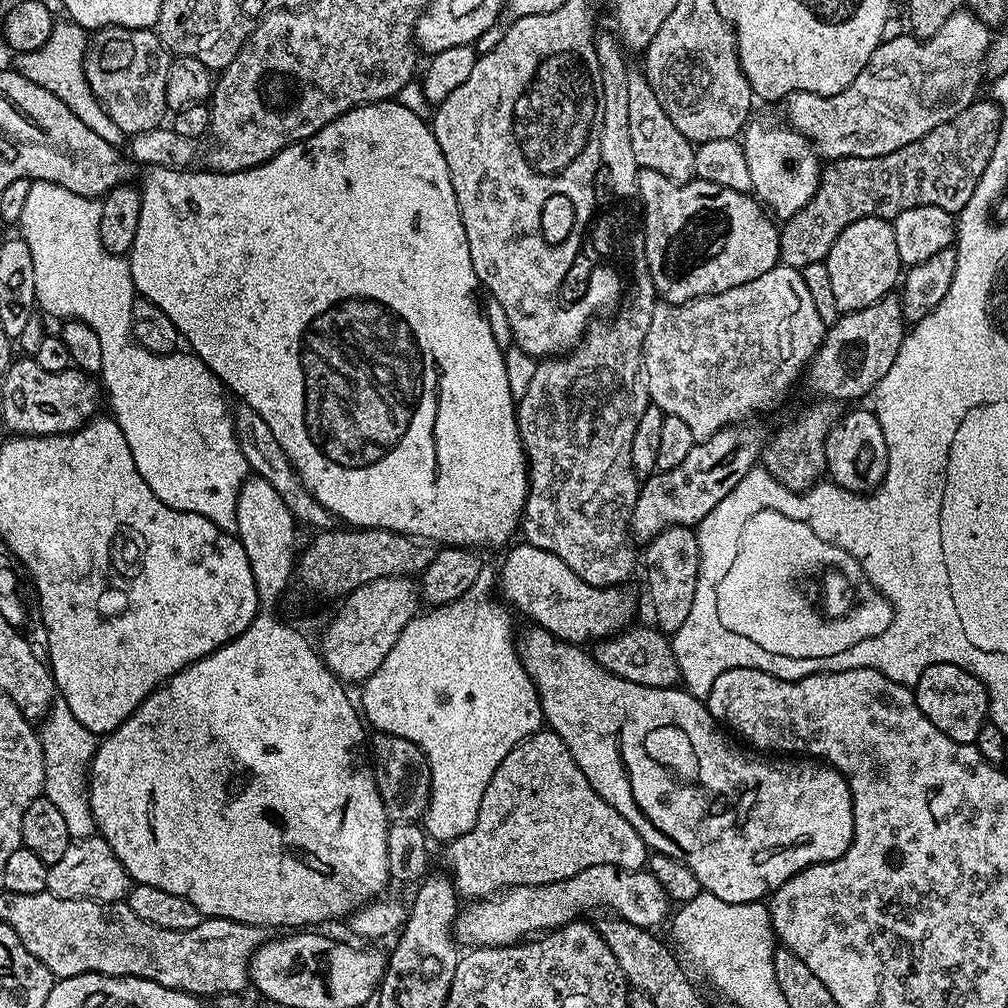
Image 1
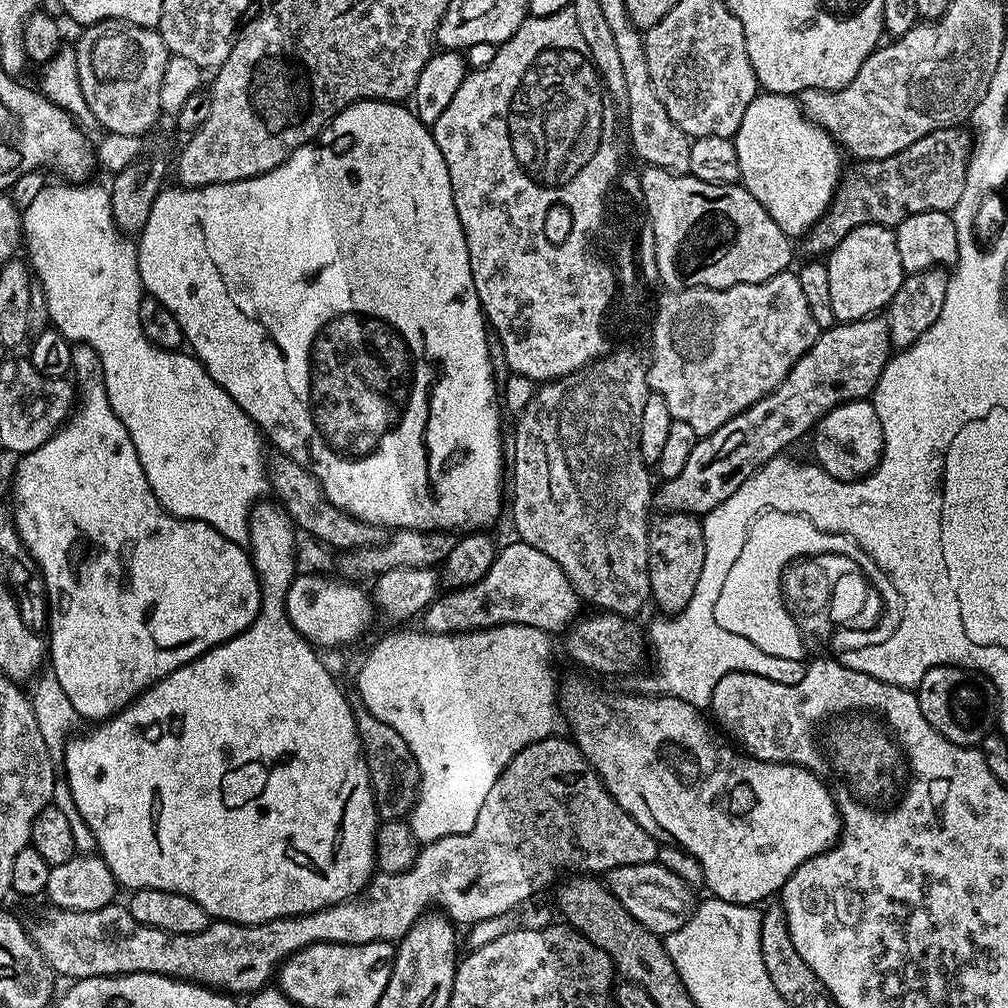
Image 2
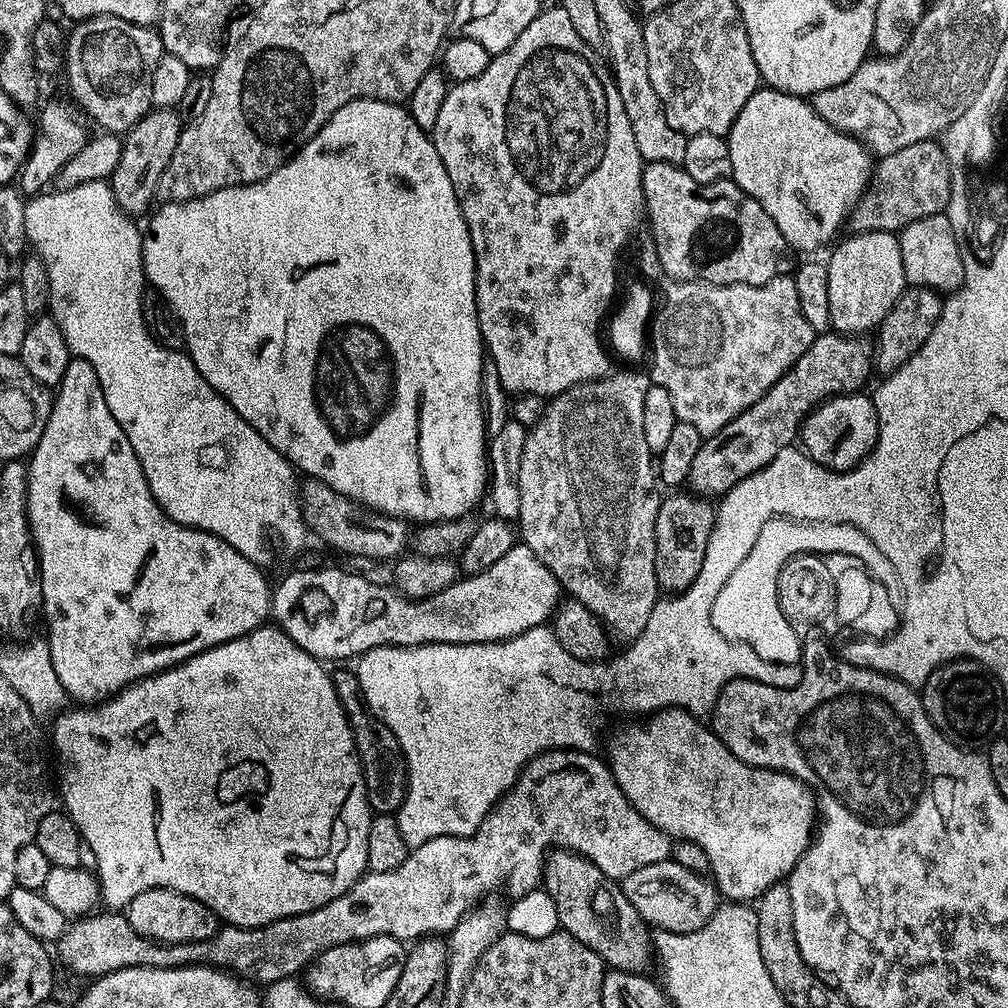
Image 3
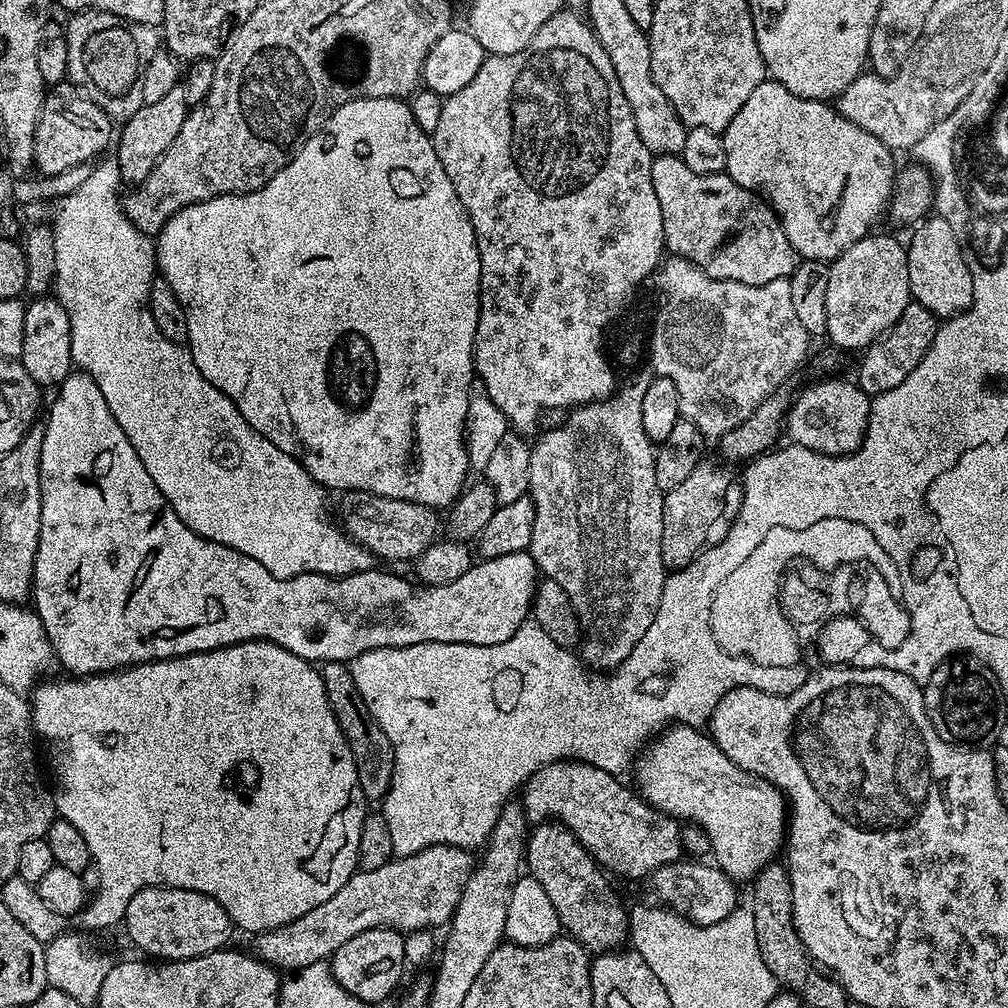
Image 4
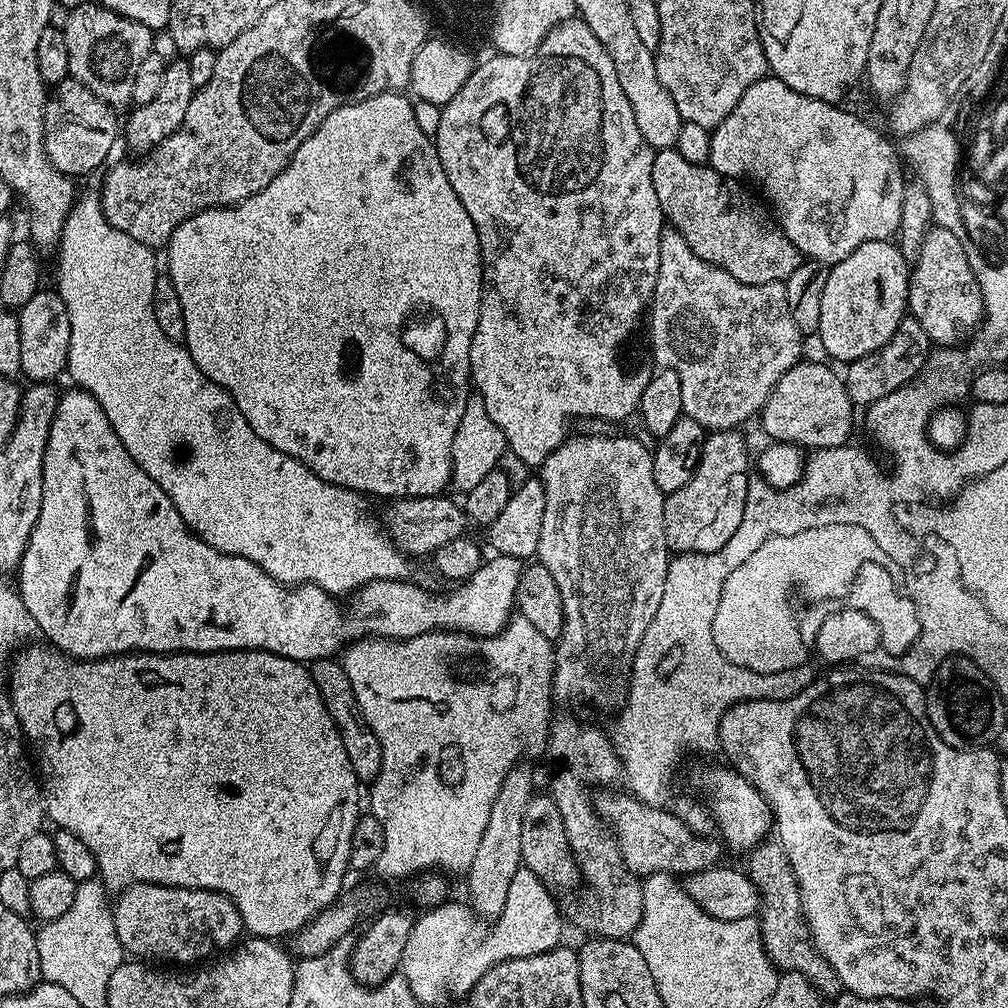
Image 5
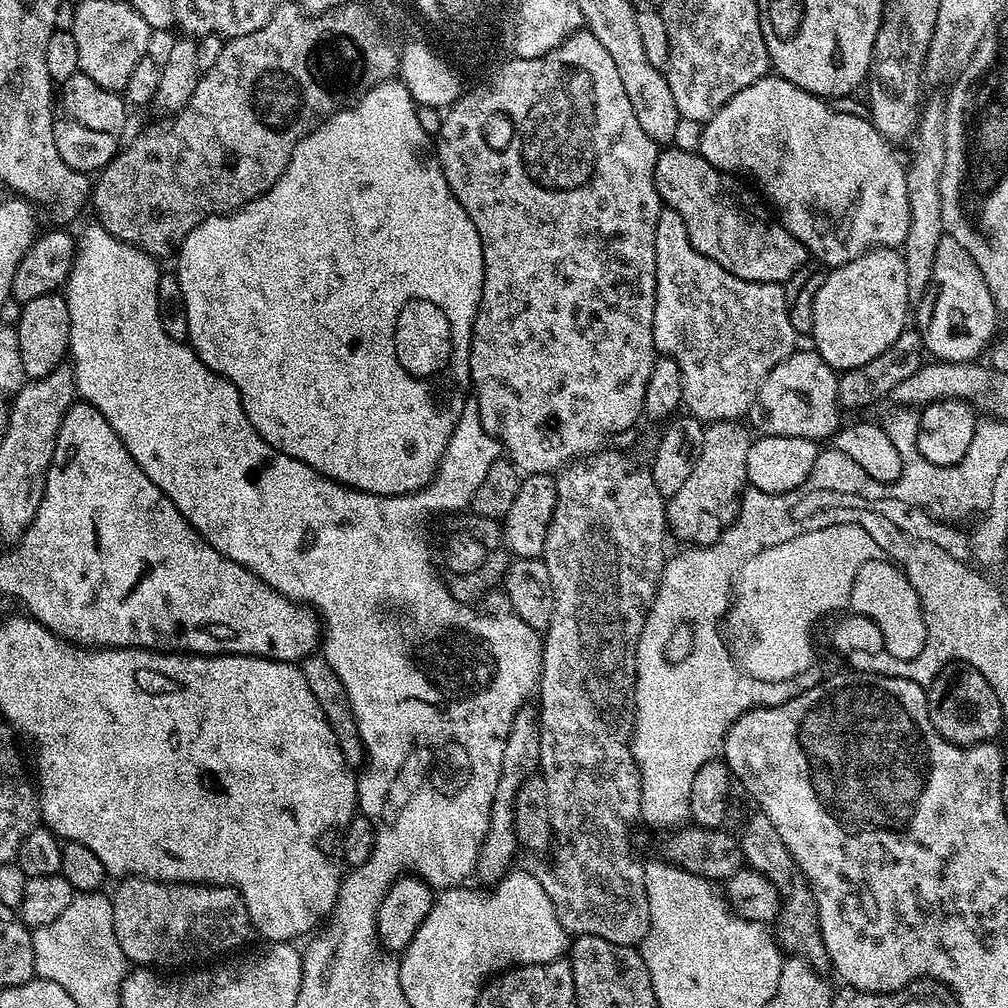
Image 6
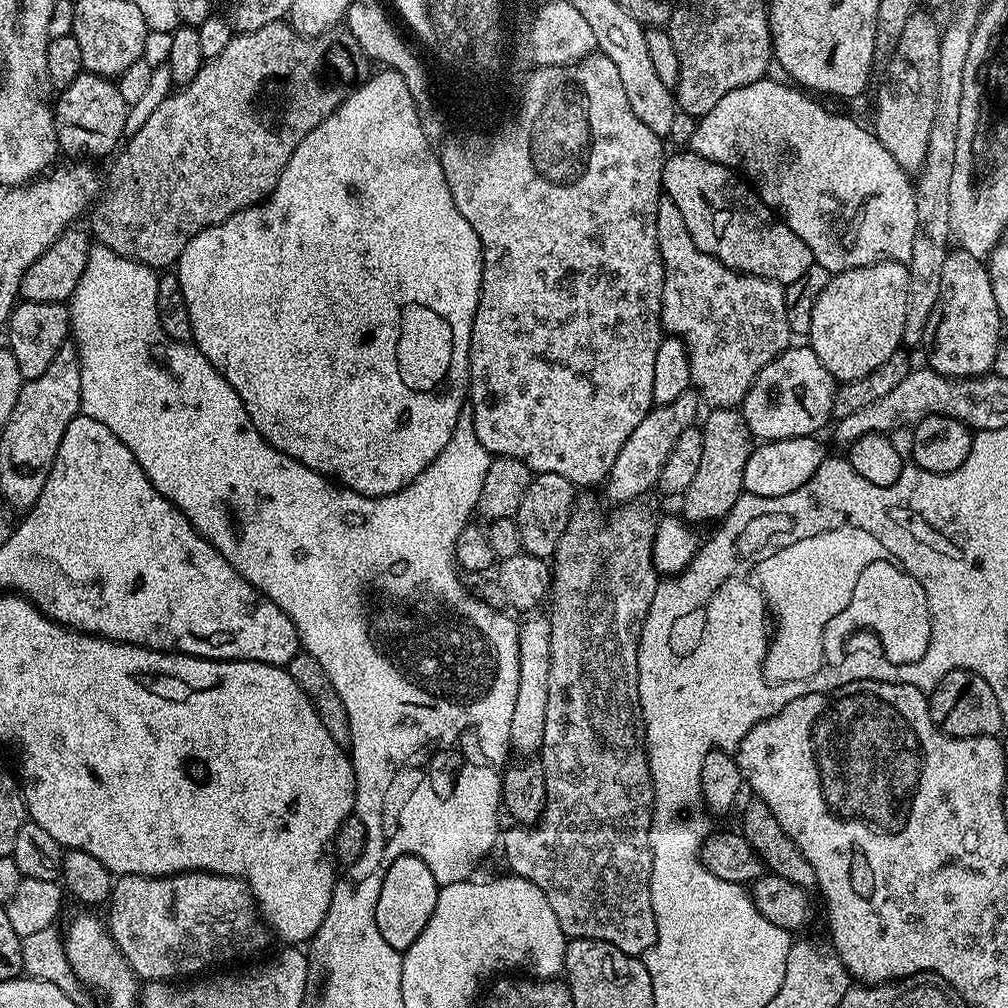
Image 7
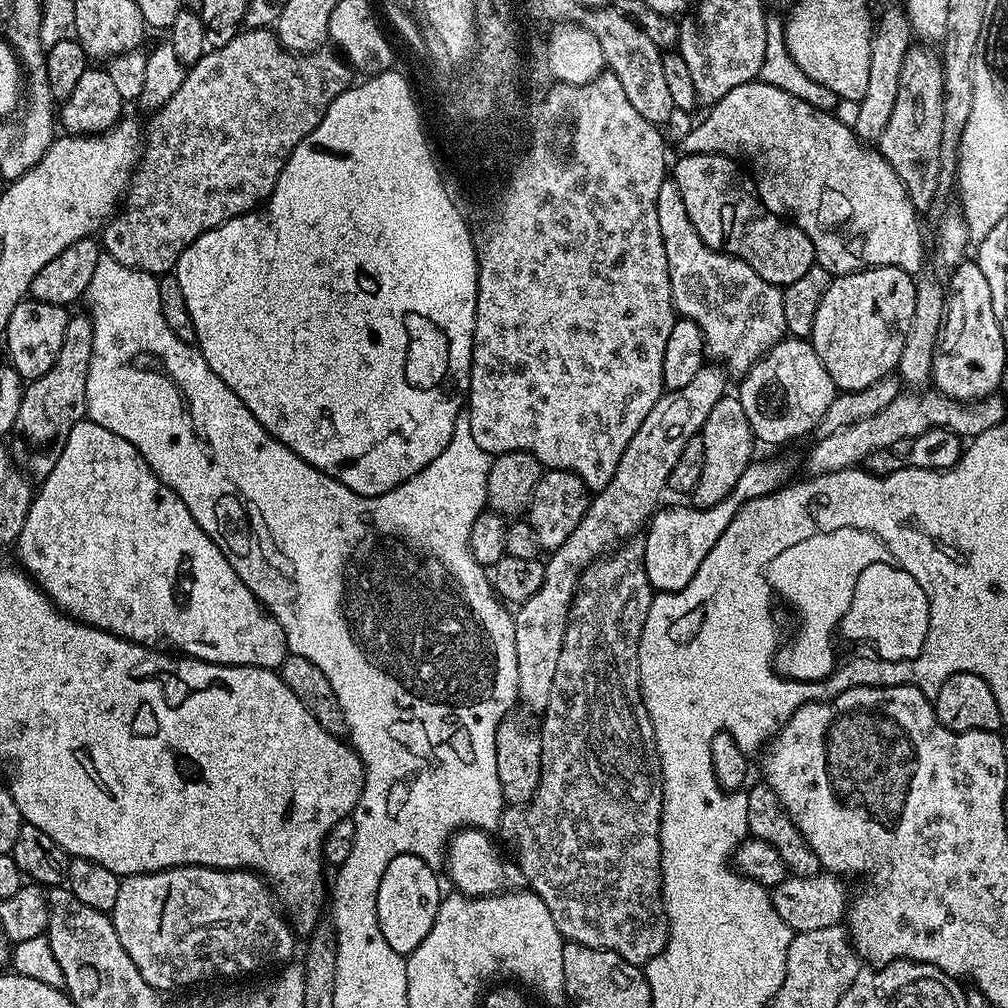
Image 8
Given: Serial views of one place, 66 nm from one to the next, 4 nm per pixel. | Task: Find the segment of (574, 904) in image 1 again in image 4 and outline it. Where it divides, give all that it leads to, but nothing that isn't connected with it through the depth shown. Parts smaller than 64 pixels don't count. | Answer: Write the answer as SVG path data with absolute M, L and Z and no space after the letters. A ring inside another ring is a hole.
M681 858L674 864L667 864L658 870L654 870L650 877L652 883L652 892L657 896L661 905L667 906L671 911L675 912L677 917L689 920L689 925L705 928L706 926L714 926L718 922L722 922L730 915L731 912L737 911L736 904L736 888L737 881L729 878L726 873L717 868L712 862L697 862L692 858Z

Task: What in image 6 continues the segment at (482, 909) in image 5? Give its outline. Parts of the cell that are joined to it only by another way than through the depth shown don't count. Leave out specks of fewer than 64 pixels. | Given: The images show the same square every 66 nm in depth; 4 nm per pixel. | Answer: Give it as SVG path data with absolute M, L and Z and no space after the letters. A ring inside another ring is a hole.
M525 706L520 708L518 714L514 716L514 722L510 726L510 734L504 743L504 749L502 750L502 770L498 774L498 790L494 790L494 802L490 806L490 826L476 859L475 875L477 877L481 876L486 882L485 885L491 886L497 880L503 878L507 872L513 871L514 864L512 864L512 859L516 856L516 848L518 849L516 831L514 830L514 798L518 794L518 786L522 786L522 782L526 782L526 778L533 776L539 767L540 718L535 707Z

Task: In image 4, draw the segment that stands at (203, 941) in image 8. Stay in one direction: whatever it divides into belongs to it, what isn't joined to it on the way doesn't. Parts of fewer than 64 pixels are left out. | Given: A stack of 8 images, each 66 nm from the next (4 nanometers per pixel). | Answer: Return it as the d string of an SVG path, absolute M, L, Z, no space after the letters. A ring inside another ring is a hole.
M143 888L130 898L130 906L126 906L126 914L122 928L128 931L132 944L141 948L143 955L155 958L160 962L189 960L205 956L211 952L219 952L234 933L232 920L206 894L198 894L194 890L181 888Z

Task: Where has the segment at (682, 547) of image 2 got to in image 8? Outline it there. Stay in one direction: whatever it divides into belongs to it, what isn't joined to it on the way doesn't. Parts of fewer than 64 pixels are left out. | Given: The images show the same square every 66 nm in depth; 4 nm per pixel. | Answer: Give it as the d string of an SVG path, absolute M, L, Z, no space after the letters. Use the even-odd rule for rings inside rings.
M725 394L721 400L714 402L714 410L710 410L710 415L706 417L699 437L704 451L702 478L698 478L698 486L690 493L690 500L697 508L709 508L732 493L734 486L738 486L738 478L742 478L746 466L754 459L750 418L746 418L746 410L742 410L739 395Z

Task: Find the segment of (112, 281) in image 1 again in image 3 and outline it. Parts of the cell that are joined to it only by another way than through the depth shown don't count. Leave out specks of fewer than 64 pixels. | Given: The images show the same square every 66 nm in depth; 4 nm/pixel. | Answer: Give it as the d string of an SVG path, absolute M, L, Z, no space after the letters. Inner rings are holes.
M97 182L82 186L65 186L61 192L52 191L45 190L39 196L31 197L25 206L28 243L34 249L35 255L40 256L42 262L46 262L46 274L50 274L50 294L52 295L48 299L50 314L56 319L58 326L62 326L62 334L68 343L68 351L72 353L73 357L88 360L94 366L96 380L102 382L104 387L104 404L110 406L110 414L114 414L114 418L118 422L118 426L122 426L126 438L130 438L130 446L134 446L134 454L138 454L142 474L146 474L150 494L154 494L160 509L170 519L182 526L197 528L222 538L222 542L234 546L234 550L238 550L238 554L250 558L250 562L261 566L267 565L268 532L276 532L281 546L286 551L302 551L304 543L308 538L310 539L310 532L305 527L304 519L301 516L298 479L296 480L298 472L292 461L287 460L278 450L274 450L274 446L270 446L270 442L266 442L266 438L262 438L262 434L258 434L258 430L254 430L254 426L250 426L250 422L246 422L246 418L242 418L238 414L238 410L234 410L234 406L230 406L230 402L226 402L226 398L219 396L214 390L214 386L210 386L210 382L206 382L206 378L202 378L202 374L195 372L196 367L187 351L166 348L163 344L159 344L146 326L144 321L144 294L146 291L144 236L141 229L140 232L136 229L137 221L133 217L127 216L118 206L112 193L111 183Z

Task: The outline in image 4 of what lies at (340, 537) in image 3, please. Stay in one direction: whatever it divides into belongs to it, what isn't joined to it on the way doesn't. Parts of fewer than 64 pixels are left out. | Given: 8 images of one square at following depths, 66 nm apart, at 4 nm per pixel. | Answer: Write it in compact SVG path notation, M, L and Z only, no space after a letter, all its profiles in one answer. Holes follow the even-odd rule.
M347 491L340 500L340 526L349 539L363 546L375 559L388 562L415 560L439 537L439 513L416 501L388 499L372 492Z

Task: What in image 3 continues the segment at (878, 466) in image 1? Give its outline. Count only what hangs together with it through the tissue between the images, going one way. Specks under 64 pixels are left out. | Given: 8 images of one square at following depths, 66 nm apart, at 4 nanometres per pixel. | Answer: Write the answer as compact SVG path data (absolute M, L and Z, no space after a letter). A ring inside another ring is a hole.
M858 391L847 392L844 396L831 396L829 400L816 405L804 417L798 440L803 451L814 462L831 468L833 472L848 472L871 454L879 433L878 414L871 395Z

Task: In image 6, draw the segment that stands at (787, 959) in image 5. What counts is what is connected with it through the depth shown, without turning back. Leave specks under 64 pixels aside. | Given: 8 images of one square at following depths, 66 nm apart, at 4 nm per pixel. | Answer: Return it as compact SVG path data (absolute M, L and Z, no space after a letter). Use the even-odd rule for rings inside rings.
M759 810L744 824L744 833L739 833L740 849L744 855L744 863L756 872L761 872L780 892L782 911L774 921L774 935L777 944L788 956L800 956L813 964L819 972L828 974L833 971L830 954L826 954L826 942L822 942L822 930L818 922L818 902L812 893L812 884L802 874L798 862L786 850L786 842L782 842L778 830L774 830L770 818Z

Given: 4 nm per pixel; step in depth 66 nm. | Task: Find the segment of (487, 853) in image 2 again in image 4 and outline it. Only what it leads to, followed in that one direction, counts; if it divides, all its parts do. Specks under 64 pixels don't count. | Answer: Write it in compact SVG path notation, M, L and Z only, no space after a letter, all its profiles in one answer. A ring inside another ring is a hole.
M557 760L545 764L529 778L527 784L523 785L524 815L532 822L563 824L576 835L576 841L596 859L596 863L609 873L617 872L618 875L629 876L632 880L638 879L639 876L651 877L654 870L681 859L681 825L665 812L659 812L643 796L631 787L628 789L620 780L623 779L593 764L585 764L582 760ZM439 844L413 856L393 858L386 866L378 866L378 870L357 870L338 894L322 902L322 906L314 906L310 914L259 933L255 937L255 955L281 973L291 974L327 961L342 942L350 942L354 934L371 928L395 928L407 934L447 925L456 912L466 882L472 877L472 856L467 848Z

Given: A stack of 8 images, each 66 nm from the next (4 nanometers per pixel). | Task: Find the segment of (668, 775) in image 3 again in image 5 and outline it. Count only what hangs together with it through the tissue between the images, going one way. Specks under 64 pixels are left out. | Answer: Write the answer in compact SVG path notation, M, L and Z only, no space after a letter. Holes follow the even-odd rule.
M731 766L723 767L708 768L701 774L700 788L704 791L705 796L703 799L712 809L719 839L731 851L733 848L736 852L748 854L763 844L769 833L773 831L772 811L766 798L762 798L762 794L753 784L746 782L746 778L742 778L742 774L738 774L735 768Z

